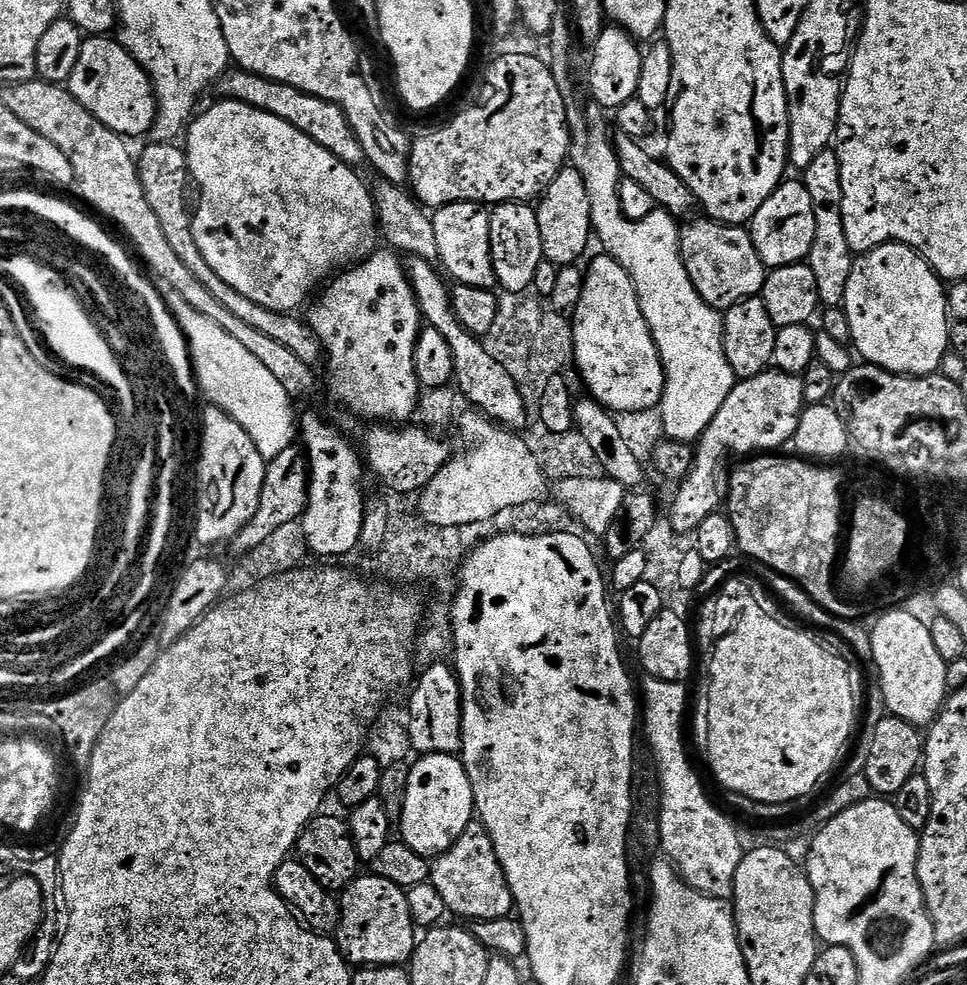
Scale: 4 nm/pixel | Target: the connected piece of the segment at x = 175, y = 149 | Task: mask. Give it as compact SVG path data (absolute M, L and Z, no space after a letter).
M153 141L149 145L138 156L144 193L154 214L158 214L158 222L162 222L162 230L166 234L170 246L174 246L177 254L184 259L184 265L191 270L194 278L198 278L198 282L202 282L202 286L206 286L206 290L210 290L210 294L214 294L214 298L218 298L218 302L222 302L222 306L226 306L226 310L231 310L237 318L242 318L242 322L247 322L249 326L255 326L258 330L262 330L262 334L274 338L274 342L282 342L282 346L287 346L292 353L298 354L298 358L302 358L302 362L313 366L319 365L319 360L320 363L322 360L320 339L312 333L312 328L308 323L301 317L299 320L299 315L275 312L266 306L258 306L258 302L250 302L250 298L240 296L238 290L234 290L234 286L226 286L226 282L222 282L222 278L218 278L218 274L214 274L214 270L210 270L210 266L204 261L198 250L196 239L192 233L193 213L190 208L188 212L190 173L187 151L181 145L178 147L177 143L171 141Z

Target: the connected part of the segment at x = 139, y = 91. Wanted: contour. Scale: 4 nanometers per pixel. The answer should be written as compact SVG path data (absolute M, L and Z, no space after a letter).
M112 38L85 39L70 81L71 94L87 112L98 118L98 122L118 135L147 137L158 115L158 99L151 79L123 44L108 39Z

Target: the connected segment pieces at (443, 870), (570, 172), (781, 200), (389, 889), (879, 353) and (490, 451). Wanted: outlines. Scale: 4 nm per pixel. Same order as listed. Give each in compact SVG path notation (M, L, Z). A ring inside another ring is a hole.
M468 827L449 852L435 857L430 882L442 894L449 913L457 912L468 922L503 920L513 915L512 891L492 839L483 831L475 832L475 827Z
M573 166L561 168L560 173L544 189L536 208L538 226L542 234L544 258L549 264L572 266L588 248L588 239L593 239L592 207L586 190L584 176Z
M785 179L774 194L762 202L758 214L750 222L750 231L768 270L807 261L816 241L816 209L816 203L810 198L810 190L799 179Z
M361 874L353 884L343 889L338 903L340 926L334 939L349 965L383 968L404 966L411 961L418 943L418 929L410 914L405 889L381 876Z
M883 244L874 250L857 255L852 273L846 282L842 309L849 319L851 343L869 364L901 376L931 376L941 371L940 363L950 352L950 317L945 281L936 275L924 257L905 244Z
M468 410L458 420L459 428L461 438L468 440L469 448L465 452L457 451L445 468L425 486L419 497L418 511L425 521L442 527L486 522L508 507L540 500L545 495L545 470L523 435L476 410Z

